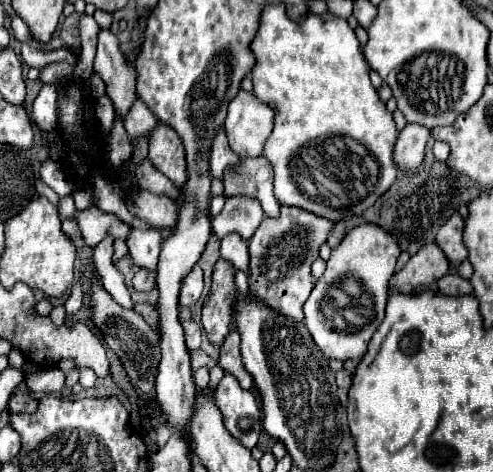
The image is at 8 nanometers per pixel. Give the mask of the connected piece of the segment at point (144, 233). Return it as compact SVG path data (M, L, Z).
M133 228L133 234L127 240L129 256L133 262L147 270L157 270L159 252L161 252L161 234L157 230L137 230Z

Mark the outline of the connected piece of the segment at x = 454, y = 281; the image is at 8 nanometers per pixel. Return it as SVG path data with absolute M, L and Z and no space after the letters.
M455 272L445 274L437 284L439 284L439 292L445 294L445 296L469 296L473 292L471 282L465 280L465 278L461 278Z

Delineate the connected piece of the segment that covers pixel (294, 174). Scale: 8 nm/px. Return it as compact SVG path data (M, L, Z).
M269 2L265 14L261 16L261 30L257 30L257 38L253 38L253 54L257 58L257 64L251 70L251 80L253 80L253 94L269 104L275 112L275 126L273 126L273 134L269 136L269 140L265 142L265 152L263 156L271 162L273 172L275 172L275 182L273 182L273 190L275 190L275 198L279 200L279 204L287 204L287 206L297 206L303 210L309 210L317 216L329 218L329 220L343 220L347 216L361 216L369 206L375 204L375 200L395 182L397 178L397 168L393 164L393 144L395 144L395 136L397 136L397 128L393 122L393 116L387 112L385 104L379 100L377 90L373 88L371 80L369 80L369 64L365 62L365 56L361 52L359 40L355 36L355 30L349 26L347 20L339 18L339 16L331 16L331 14L323 14L317 16L313 12L307 12L303 20L291 20L287 16L287 6L283 2Z

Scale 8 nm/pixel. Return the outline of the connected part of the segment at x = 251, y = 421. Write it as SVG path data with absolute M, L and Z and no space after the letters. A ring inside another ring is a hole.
M225 372L223 380L215 388L215 402L225 418L223 424L229 434L251 450L261 432L261 406L257 396L251 390L243 390L237 378Z

